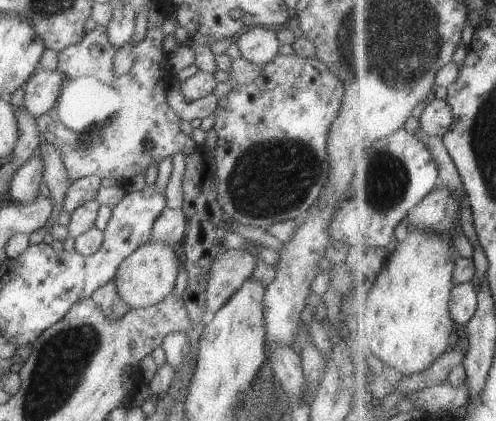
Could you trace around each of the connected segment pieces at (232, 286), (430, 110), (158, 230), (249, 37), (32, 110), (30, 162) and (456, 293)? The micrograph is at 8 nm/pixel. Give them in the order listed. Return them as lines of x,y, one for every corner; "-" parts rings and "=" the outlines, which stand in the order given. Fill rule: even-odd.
225,249
216,257
211,264
205,290
205,308
209,317
241,288
257,262
257,255
241,249
=
435,99
419,118
421,134
443,138
453,121
454,114
451,105
446,100
=
165,207
153,222
150,240
178,247
186,234
186,222
182,208
171,210
=
259,25
239,35
234,44
242,58
257,65
268,64
279,53
280,47
276,33
=
43,68
21,86
24,93
23,107
30,116
49,113
62,91
62,77
56,69
51,71
=
35,148
33,154
13,174
8,187
8,198
20,204
29,204
33,198
38,197
40,195
39,182
42,181
43,170
41,150
=
473,281
456,284
451,295
450,313
458,328
465,328
466,324
475,316
478,309
478,290

